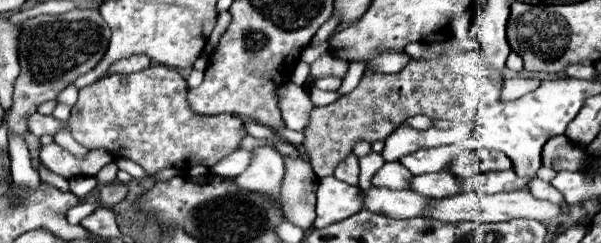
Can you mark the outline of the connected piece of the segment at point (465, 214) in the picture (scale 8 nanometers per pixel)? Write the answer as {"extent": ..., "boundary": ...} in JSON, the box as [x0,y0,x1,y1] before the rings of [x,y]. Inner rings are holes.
{"extent":[428,190,560,224],"boundary":[[[514,190],[514,192],[500,192],[500,194],[478,194],[478,192],[464,192],[464,194],[456,194],[450,198],[442,198],[442,200],[432,200],[432,208],[428,212],[428,218],[436,218],[442,222],[508,222],[514,218],[532,218],[538,220],[542,224],[556,220],[560,214],[560,206],[552,204],[548,200],[538,200],[530,194],[530,190]]]}

